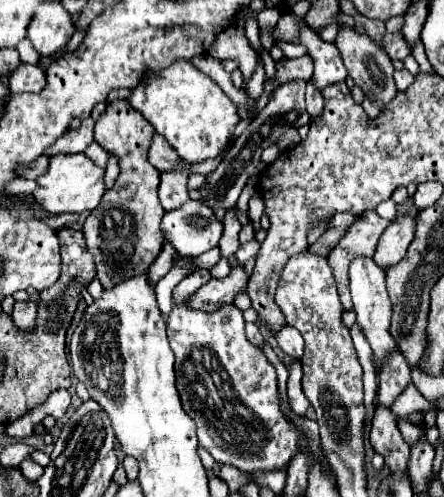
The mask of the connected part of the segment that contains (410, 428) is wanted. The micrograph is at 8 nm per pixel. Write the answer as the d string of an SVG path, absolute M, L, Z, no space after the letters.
M400 419L398 421L398 429L400 429L400 433L402 433L402 437L404 437L404 441L408 445L414 445L418 441L418 437L422 435L422 429L418 425L410 423L408 419Z

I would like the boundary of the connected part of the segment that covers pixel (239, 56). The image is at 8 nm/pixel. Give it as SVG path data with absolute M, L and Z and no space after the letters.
M236 19L230 27L226 27L214 41L214 45L208 49L208 53L214 57L214 59L234 59L240 63L240 71L242 71L242 77L244 77L244 83L246 79L252 77L256 65L258 65L258 53L252 49L252 45L248 43L246 35L244 35L244 25L246 25L246 19Z

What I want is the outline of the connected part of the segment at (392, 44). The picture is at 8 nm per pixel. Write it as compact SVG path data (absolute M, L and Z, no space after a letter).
M400 31L398 33L384 33L382 35L382 47L384 47L384 51L388 53L390 59L400 59L402 61L404 57L410 55L410 47L406 45Z

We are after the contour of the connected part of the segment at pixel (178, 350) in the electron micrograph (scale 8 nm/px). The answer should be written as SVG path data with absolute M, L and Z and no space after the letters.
M182 301L172 307L168 319L168 341L176 355L176 387L184 411L196 423L198 441L222 465L232 465L244 473L262 471L288 471L290 459L296 455L298 431L282 415L278 405L276 371L266 355L254 347L244 333L244 317L236 305L224 305L216 313L190 311L192 307Z

